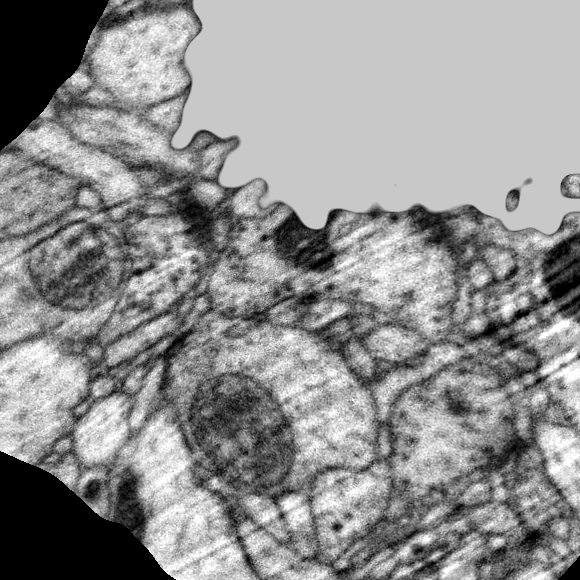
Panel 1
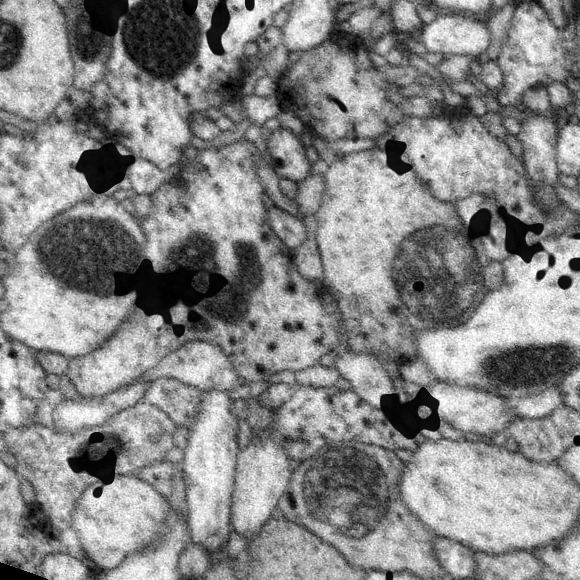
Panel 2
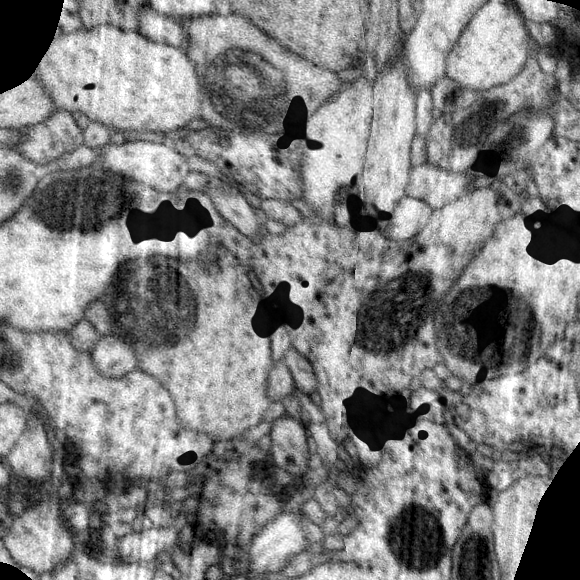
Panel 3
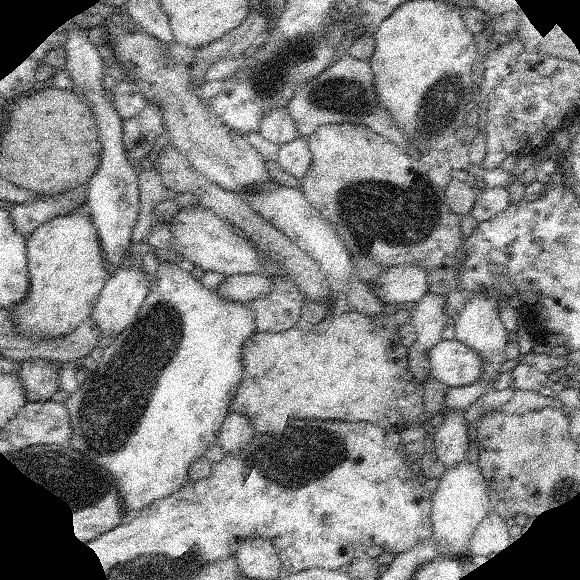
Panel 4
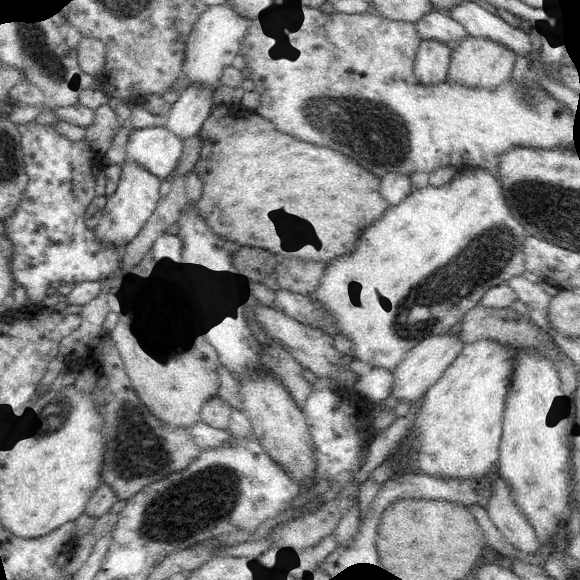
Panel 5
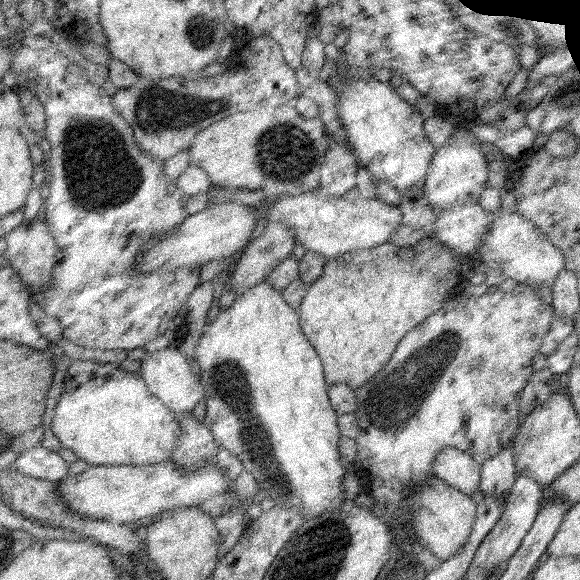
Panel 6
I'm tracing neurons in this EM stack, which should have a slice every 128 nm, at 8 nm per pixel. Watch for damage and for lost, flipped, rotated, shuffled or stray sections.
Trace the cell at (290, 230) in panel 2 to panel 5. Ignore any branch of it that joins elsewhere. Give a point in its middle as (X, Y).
(166, 248)

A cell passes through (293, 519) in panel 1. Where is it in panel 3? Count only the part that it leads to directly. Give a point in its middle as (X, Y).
(113, 357)

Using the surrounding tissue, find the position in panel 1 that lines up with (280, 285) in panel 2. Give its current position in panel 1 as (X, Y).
(286, 279)

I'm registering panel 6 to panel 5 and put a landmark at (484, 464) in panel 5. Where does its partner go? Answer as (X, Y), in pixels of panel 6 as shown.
(75, 449)

